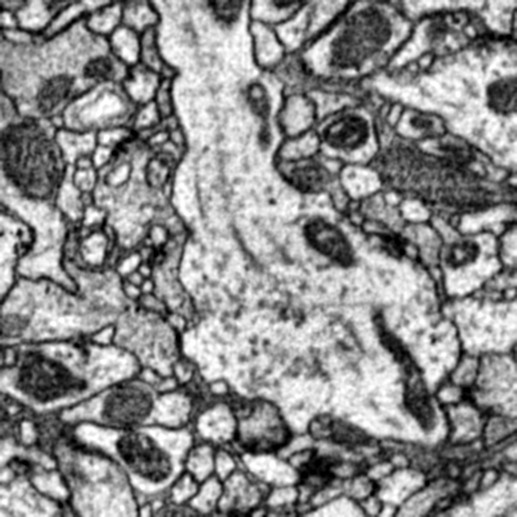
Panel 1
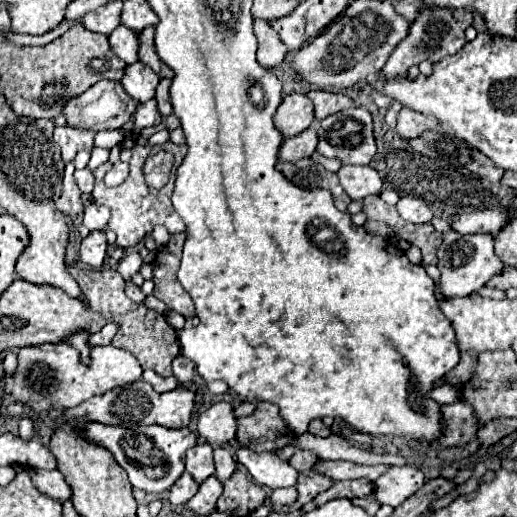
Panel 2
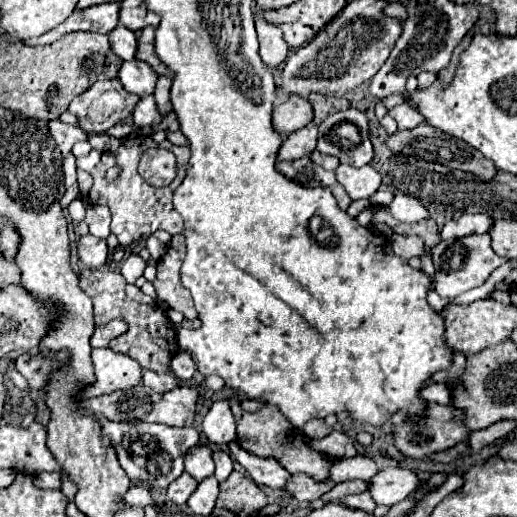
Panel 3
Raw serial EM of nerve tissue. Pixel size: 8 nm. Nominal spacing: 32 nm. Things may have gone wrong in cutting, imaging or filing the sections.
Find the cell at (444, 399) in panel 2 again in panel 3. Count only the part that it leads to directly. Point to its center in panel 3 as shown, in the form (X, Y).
(432, 393)

